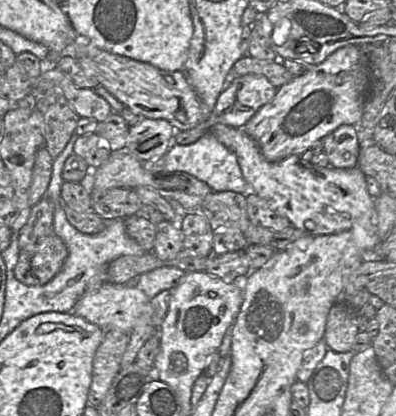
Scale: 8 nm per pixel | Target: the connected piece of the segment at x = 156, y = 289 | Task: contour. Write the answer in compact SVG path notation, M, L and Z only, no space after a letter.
M163 266L140 274L130 284L143 291L151 299L163 290L173 289L184 274L185 272L179 268Z

